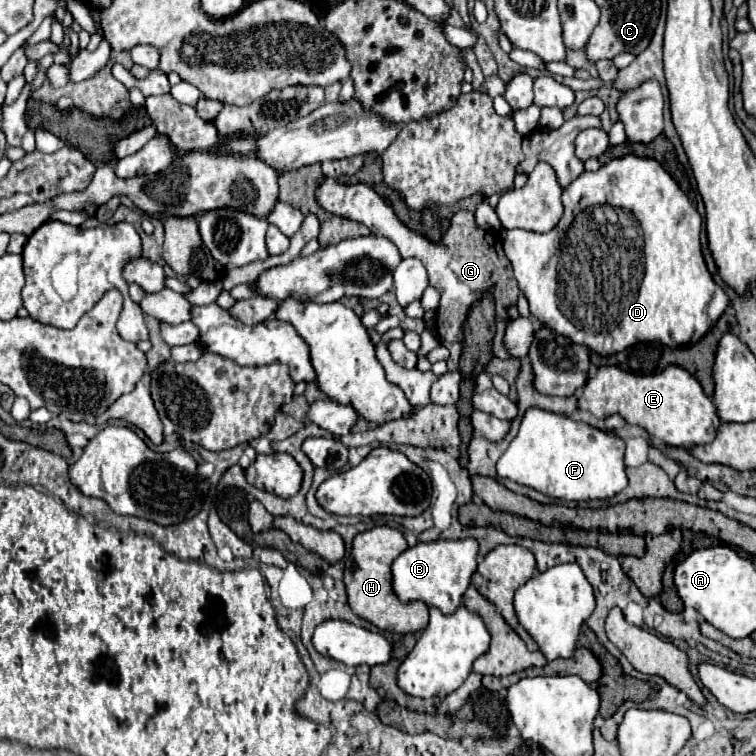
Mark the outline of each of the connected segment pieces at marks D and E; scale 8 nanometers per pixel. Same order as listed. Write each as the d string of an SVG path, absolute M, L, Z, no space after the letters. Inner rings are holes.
M630 154L630 156L624 156L624 158L618 158L618 160L612 160L612 162L604 164L596 172L584 172L568 188L564 188L562 200L564 200L564 206L566 206L564 216L560 218L560 222L550 232L536 234L536 232L526 232L526 230L502 230L504 254L506 254L506 258L514 266L514 278L518 280L518 288L526 296L526 300L530 304L530 314L534 318L538 318L552 332L562 334L562 336L570 338L576 344L584 344L584 346L588 346L590 350L594 350L594 352L598 352L602 356L610 356L610 354L622 352L622 350L630 348L630 346L634 346L638 342L660 342L660 344L672 346L672 348L686 346L686 344L696 344L706 332L710 332L714 328L714 324L718 322L718 318L730 306L730 298L714 282L714 278L708 272L708 266L704 262L702 248L700 248L702 218L700 218L698 210L692 206L692 202L688 200L688 196L674 182L674 178L654 158L638 158L638 156ZM592 206L612 206L612 220L586 220L586 218L576 218L580 212L586 212ZM578 232L580 232L580 240L578 240L576 246L572 246L572 252L570 252L570 244L572 244L570 240L572 238L578 238Z
M602 366L580 390L578 408L592 412L600 420L620 414L628 424L644 428L648 436L688 450L712 442L722 424L714 402L704 394L700 382L680 366L668 366L664 372L650 376L636 376L618 370L618 366Z

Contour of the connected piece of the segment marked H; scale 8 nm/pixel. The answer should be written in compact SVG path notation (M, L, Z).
M376 526L354 538L352 552L346 560L344 584L348 592L348 604L356 616L368 620L378 630L408 634L408 632L422 632L424 626L428 626L428 606L424 602L402 604L392 592L390 566L406 548L408 544L400 530L388 526Z

